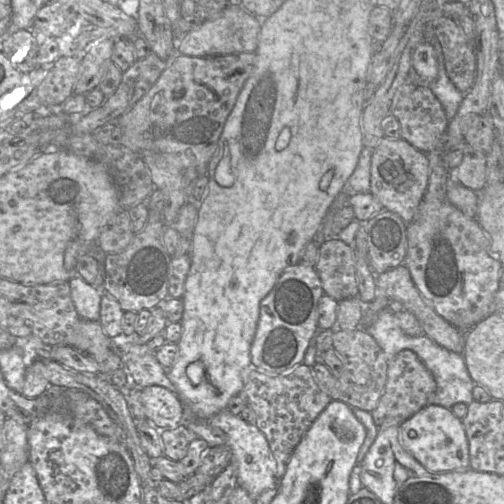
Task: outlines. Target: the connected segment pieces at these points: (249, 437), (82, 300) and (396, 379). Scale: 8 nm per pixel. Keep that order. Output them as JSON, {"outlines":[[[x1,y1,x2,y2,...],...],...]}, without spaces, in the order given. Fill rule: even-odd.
{"outlines":[[[187,409,187,418,183,423,194,435,204,439,210,447,223,445,230,449,231,463,237,468,238,485,244,488,253,499,265,490,279,487,275,458,265,434,256,423,249,423,227,409,207,420,195,418]],[[75,276,69,281,71,298,81,319,99,321,100,302,103,290,88,284,81,276]],[[405,349,397,353,390,361,388,365,388,377,383,394,379,400,377,407,371,411,374,422,379,427,383,421,387,418,398,419,399,423,404,422,408,418,412,417,420,409,430,404,431,395,435,392,436,381,427,369,424,363,420,360,417,354,409,349]]]}

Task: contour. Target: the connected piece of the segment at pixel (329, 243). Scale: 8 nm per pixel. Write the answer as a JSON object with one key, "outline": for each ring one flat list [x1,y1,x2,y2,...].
{"outline":[[338,237,327,239,319,247,316,270,324,294,338,302,358,296,354,248]]}

